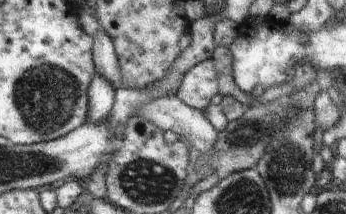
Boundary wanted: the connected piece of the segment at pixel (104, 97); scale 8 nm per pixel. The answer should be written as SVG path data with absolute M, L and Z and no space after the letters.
M96 67L95 77L91 81L89 88L89 116L87 117L87 122L92 122L95 124L102 124L104 120L109 119L116 97L116 89L114 86L102 75L98 73Z

